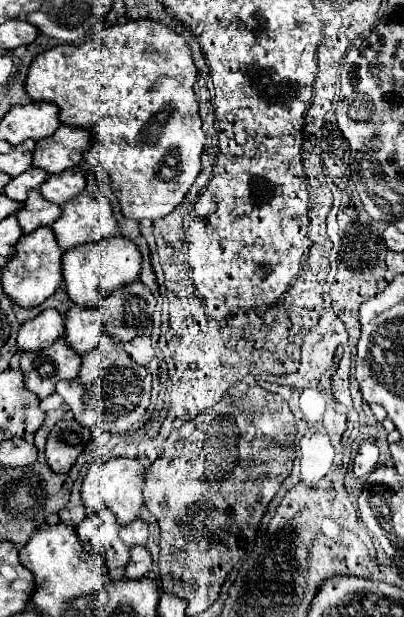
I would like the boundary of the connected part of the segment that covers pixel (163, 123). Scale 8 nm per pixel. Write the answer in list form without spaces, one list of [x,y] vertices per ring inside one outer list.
[[[139,18],[127,24],[115,24],[79,46],[59,44],[37,54],[31,62],[25,90],[33,100],[57,104],[61,124],[91,132],[91,144],[83,153],[83,159],[92,167],[101,166],[109,174],[111,188],[125,218],[157,220],[183,202],[191,184],[201,174],[205,136],[201,130],[199,104],[193,94],[195,76],[197,68],[191,60],[187,40],[161,22]]]

